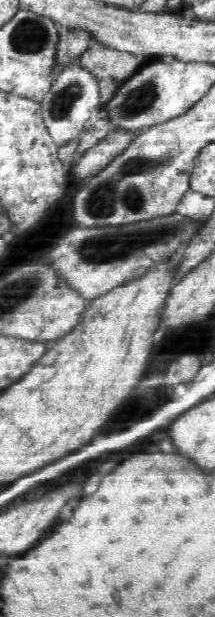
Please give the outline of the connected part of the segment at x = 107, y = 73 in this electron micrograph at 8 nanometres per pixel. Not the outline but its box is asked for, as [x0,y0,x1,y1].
[80,44,146,84]

